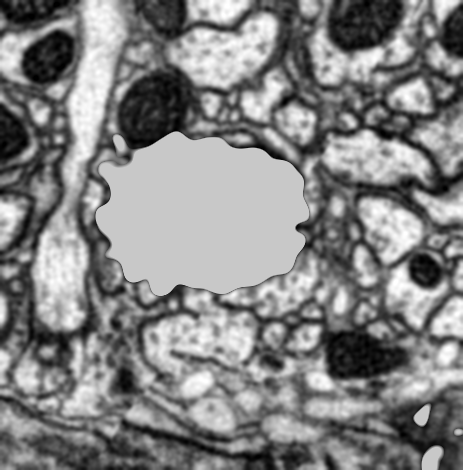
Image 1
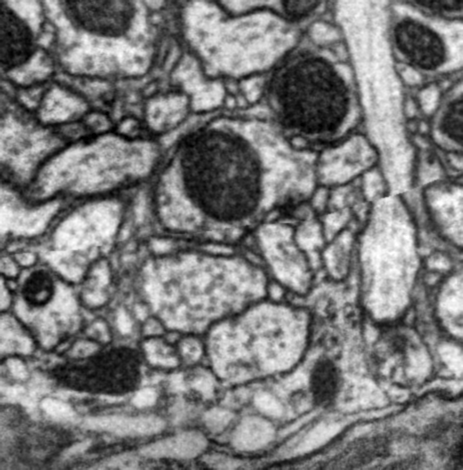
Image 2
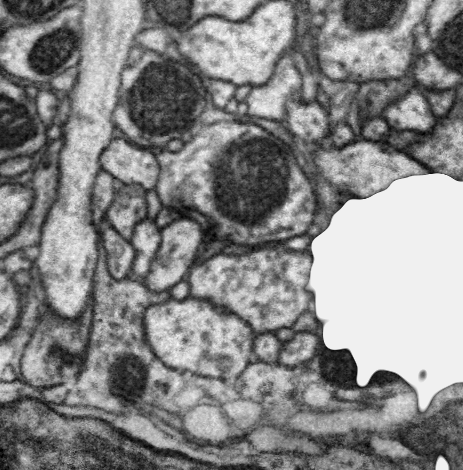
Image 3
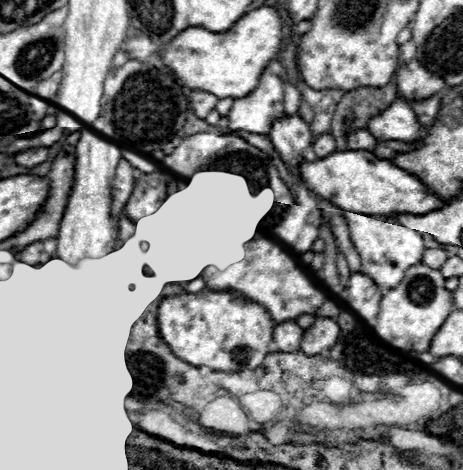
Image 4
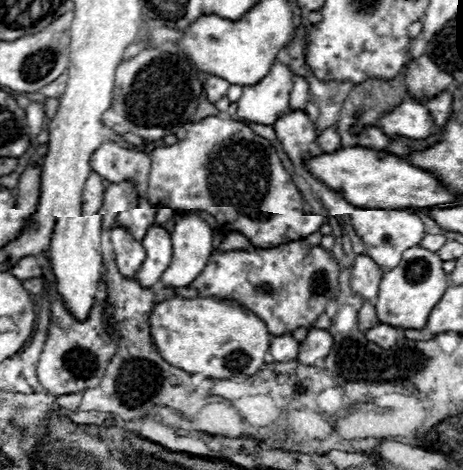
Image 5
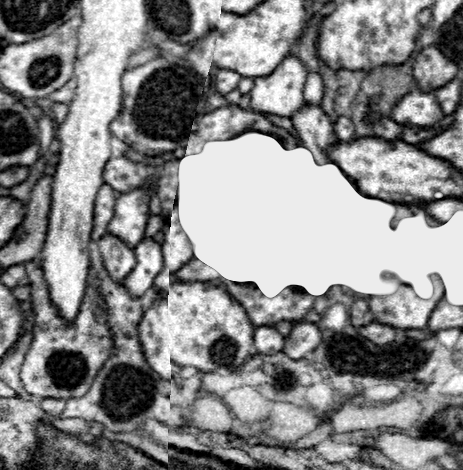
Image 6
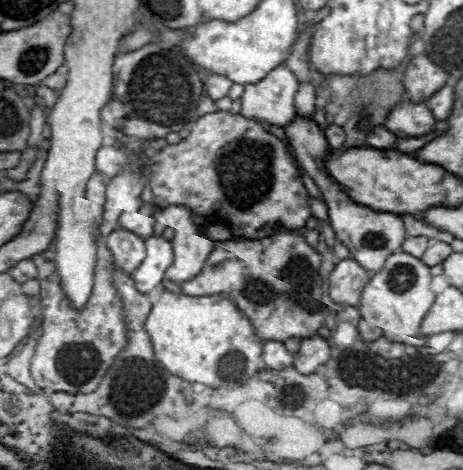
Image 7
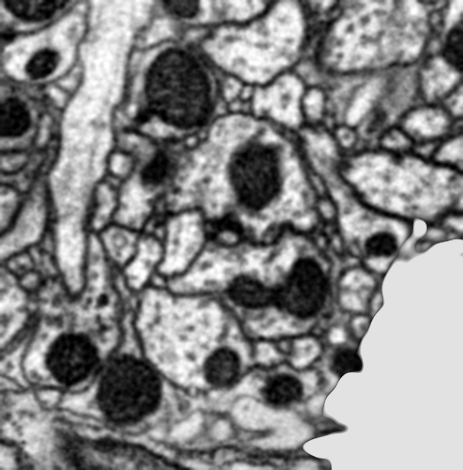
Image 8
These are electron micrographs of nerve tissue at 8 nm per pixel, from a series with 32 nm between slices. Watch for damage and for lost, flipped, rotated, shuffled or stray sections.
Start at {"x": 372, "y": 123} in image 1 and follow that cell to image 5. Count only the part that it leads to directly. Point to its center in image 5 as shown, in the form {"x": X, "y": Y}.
{"x": 371, "y": 137}

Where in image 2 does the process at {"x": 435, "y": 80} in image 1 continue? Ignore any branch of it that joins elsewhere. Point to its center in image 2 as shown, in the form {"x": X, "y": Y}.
{"x": 28, "y": 98}

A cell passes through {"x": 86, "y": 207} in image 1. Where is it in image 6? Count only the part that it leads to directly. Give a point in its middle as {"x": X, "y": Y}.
{"x": 105, "y": 201}

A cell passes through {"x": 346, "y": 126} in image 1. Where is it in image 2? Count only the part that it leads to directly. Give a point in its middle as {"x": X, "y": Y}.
{"x": 129, "y": 127}

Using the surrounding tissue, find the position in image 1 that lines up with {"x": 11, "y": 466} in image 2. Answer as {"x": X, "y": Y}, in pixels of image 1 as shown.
{"x": 457, "y": 450}

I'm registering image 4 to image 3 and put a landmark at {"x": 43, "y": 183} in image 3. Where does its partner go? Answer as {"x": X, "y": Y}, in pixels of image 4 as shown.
{"x": 62, "y": 172}

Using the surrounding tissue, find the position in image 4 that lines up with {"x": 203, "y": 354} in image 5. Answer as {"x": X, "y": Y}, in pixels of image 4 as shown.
{"x": 209, "y": 348}

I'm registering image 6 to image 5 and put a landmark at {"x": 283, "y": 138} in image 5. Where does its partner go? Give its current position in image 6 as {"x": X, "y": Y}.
{"x": 299, "y": 127}

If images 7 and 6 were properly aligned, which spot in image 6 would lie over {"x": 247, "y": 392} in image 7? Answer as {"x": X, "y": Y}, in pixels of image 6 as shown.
{"x": 238, "y": 378}

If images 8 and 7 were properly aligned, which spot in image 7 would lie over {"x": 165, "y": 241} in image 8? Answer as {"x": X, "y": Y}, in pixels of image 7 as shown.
{"x": 175, "y": 244}

